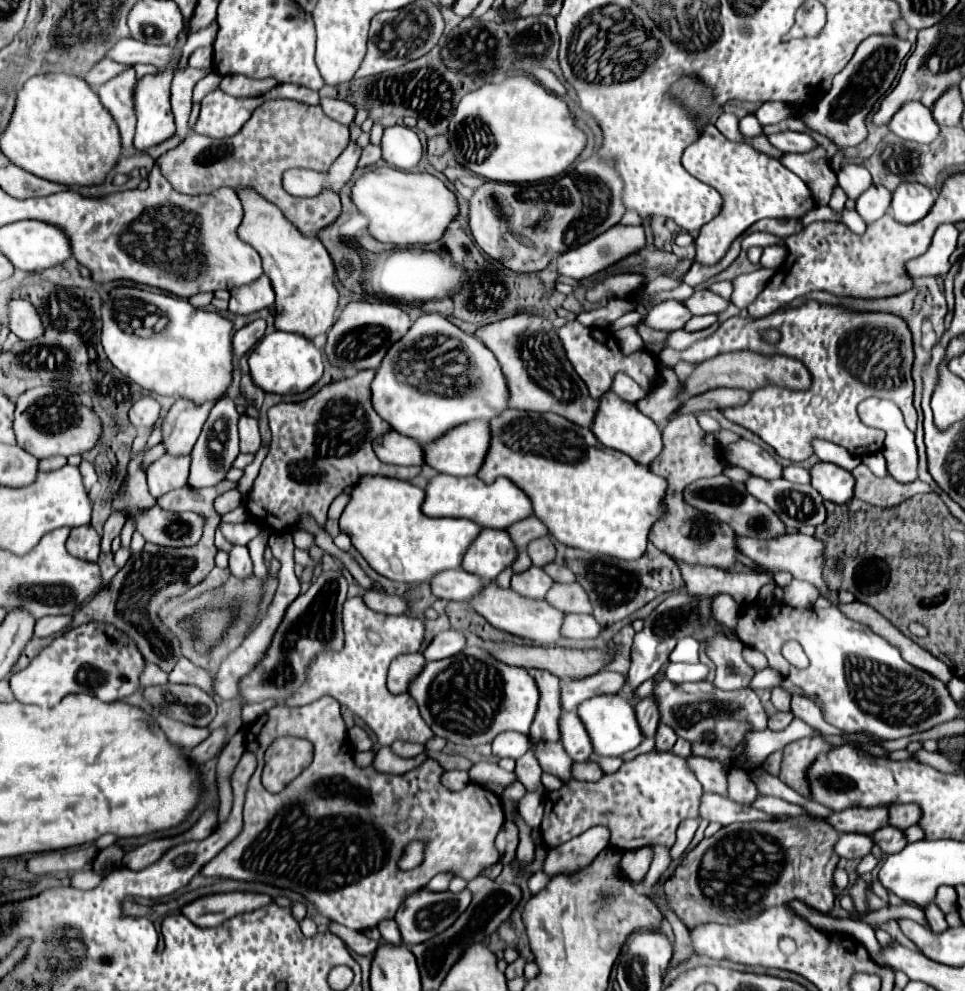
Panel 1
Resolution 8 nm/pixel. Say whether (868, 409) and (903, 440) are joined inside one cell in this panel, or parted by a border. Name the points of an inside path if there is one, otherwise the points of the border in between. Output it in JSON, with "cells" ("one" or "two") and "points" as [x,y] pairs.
{"cells":"one","points":[[889,418],[903,437]]}

